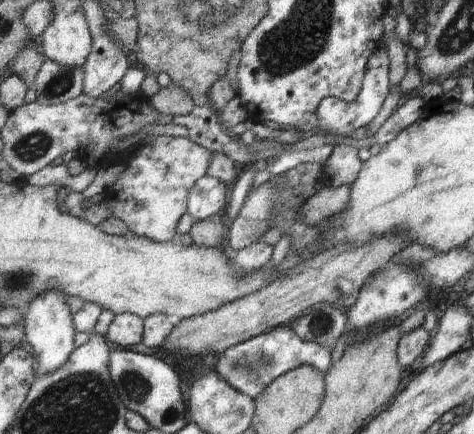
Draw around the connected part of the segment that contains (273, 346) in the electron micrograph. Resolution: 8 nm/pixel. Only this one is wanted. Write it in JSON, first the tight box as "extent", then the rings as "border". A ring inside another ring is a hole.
{"extent":[214,325,332,401],"border":[[[282,325],[224,351],[217,356],[219,360],[214,370],[219,372],[219,376],[223,376],[223,380],[231,384],[231,388],[243,392],[245,396],[255,401],[271,380],[275,380],[277,376],[282,376],[297,366],[313,366],[315,370],[325,374],[331,366],[332,350],[331,346],[323,346],[316,341],[302,340],[288,325]]]}

